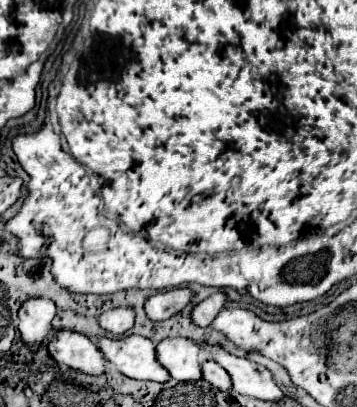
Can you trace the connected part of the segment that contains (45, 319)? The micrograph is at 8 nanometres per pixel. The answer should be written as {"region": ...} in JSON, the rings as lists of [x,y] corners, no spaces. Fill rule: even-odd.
{"region":[[[28,299],[18,311],[18,331],[22,343],[30,349],[40,347],[48,333],[52,331],[52,319],[56,315],[56,305],[48,299]]]}

